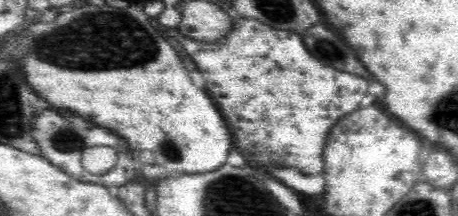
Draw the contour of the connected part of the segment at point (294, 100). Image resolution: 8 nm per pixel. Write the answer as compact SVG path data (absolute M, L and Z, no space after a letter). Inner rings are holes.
M150 17L152 25L162 31L168 40L173 39L179 43L198 65L206 81L206 91L218 105L228 127L236 129L232 131L234 141L246 151L246 155L250 155L252 161L256 161L258 149L258 165L262 167L272 169L272 163L278 163L284 167L294 167L306 175L318 175L322 171L322 149L327 133L341 117L362 107L360 101L368 93L368 81L364 77L322 65L306 51L300 35L274 29L256 18L231 18L230 31L213 42L190 40L189 37L179 35L176 27L166 28L156 19Z

